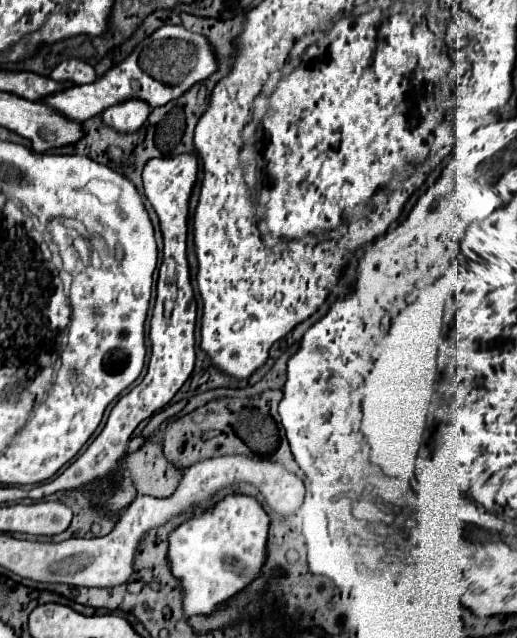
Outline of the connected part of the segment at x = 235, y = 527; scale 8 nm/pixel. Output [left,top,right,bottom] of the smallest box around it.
[167,494,269,620]

